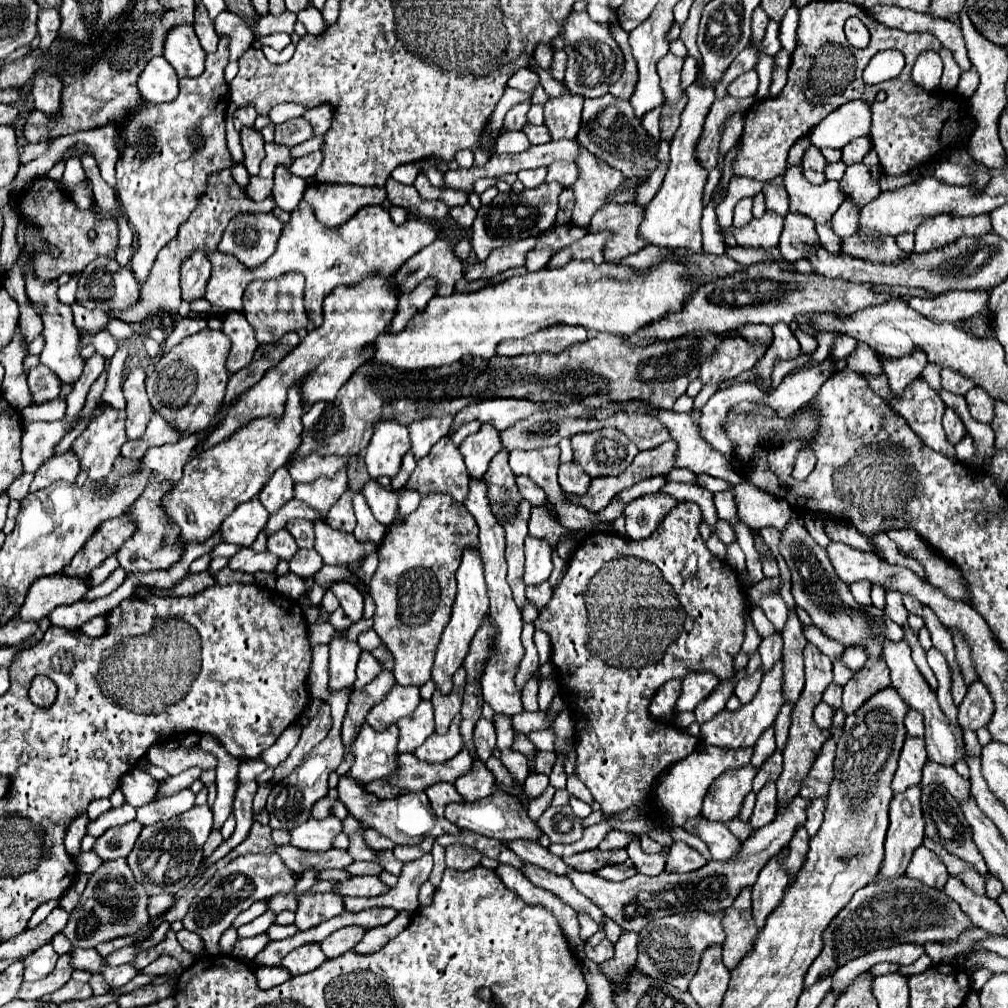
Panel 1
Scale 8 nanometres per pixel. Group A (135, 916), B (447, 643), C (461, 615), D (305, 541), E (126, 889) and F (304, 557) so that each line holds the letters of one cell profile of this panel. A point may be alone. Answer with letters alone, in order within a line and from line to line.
A E
B C
D
F

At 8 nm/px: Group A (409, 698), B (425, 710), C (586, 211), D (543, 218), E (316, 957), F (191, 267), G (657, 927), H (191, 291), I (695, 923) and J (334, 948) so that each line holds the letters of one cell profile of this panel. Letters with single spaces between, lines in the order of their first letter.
A
B
C
D
E
F H
G I
J

